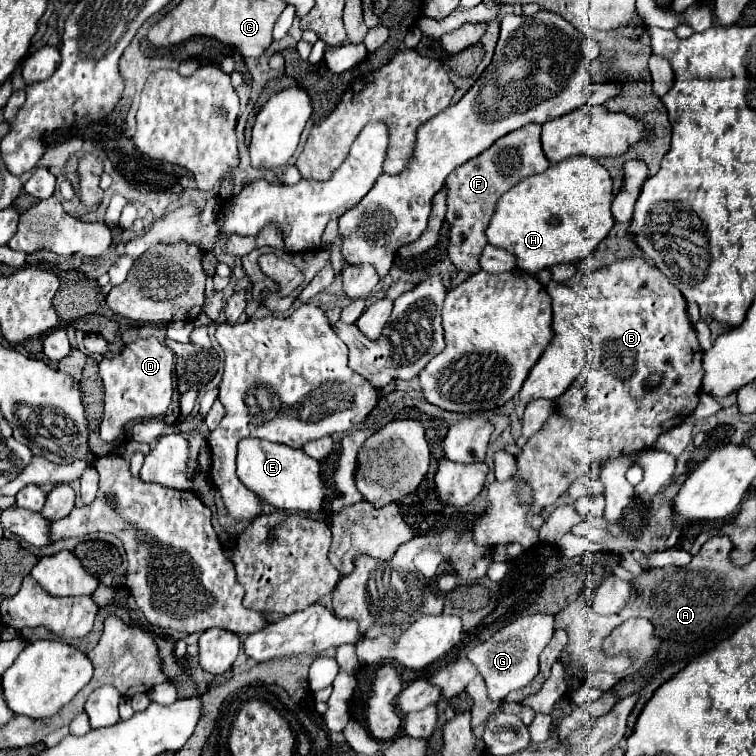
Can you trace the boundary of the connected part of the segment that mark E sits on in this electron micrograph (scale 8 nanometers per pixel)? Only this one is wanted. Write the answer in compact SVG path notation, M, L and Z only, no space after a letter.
M241 440L237 450L237 476L241 482L259 494L265 502L281 510L301 510L323 514L325 482L321 478L319 462L309 458L303 450L289 448L285 444L273 444L267 440Z

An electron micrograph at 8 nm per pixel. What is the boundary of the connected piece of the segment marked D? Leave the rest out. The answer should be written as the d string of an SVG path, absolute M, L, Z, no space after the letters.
M143 338L129 344L119 356L103 358L99 362L99 376L105 388L105 416L99 426L99 434L105 442L121 440L114 454L122 456L128 441L123 426L129 420L147 420L159 418L167 412L173 396L173 380L175 380L175 354L167 348L167 344L157 338Z

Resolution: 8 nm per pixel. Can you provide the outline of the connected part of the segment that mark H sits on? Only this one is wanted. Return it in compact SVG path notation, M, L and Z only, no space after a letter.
M573 156L557 164L551 164L543 174L521 180L515 188L503 194L489 222L487 238L489 244L493 244L495 248L515 254L517 266L529 274L535 274L541 268L551 268L563 262L575 264L587 258L615 226L615 220L611 216L611 202L613 202L613 186L609 172L589 156Z

